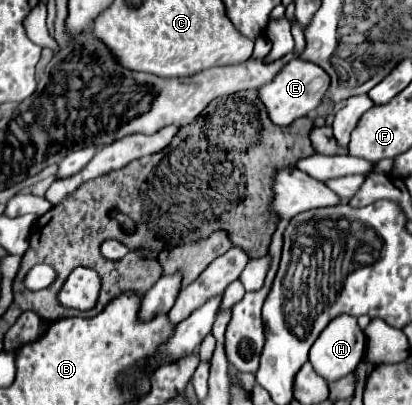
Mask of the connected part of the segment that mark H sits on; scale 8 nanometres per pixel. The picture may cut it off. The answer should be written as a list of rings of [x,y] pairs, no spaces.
[[[342,314],[340,318],[334,318],[318,336],[318,340],[310,348],[308,360],[316,370],[316,374],[320,374],[326,382],[336,382],[358,368],[358,364],[364,358],[364,350],[366,350],[366,336],[360,330],[356,318]]]

